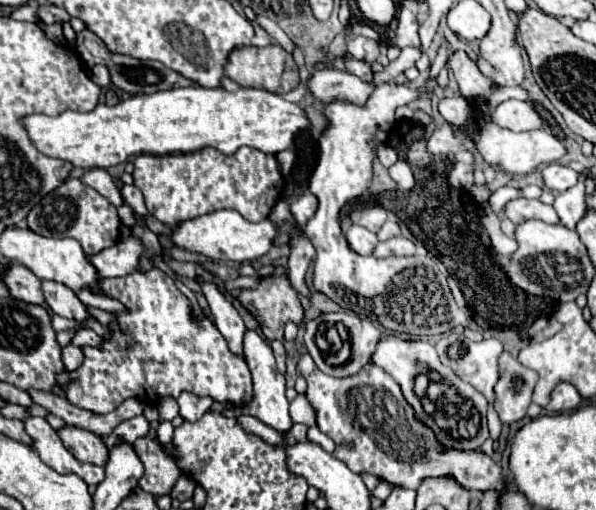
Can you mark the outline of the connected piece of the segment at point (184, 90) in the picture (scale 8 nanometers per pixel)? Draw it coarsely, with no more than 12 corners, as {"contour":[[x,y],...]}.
{"contour":[[181,87],[23,119],[75,167],[279,153],[309,117],[265,89]]}

